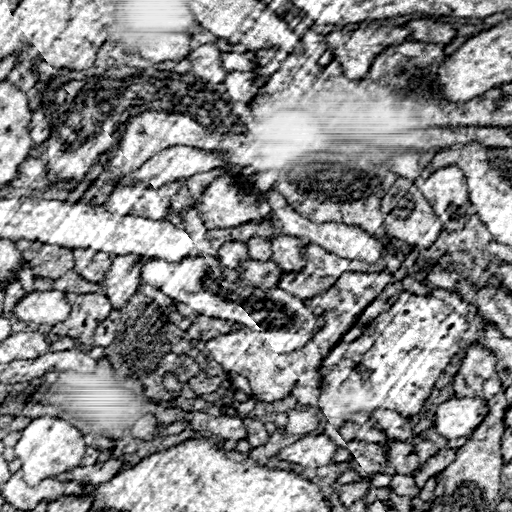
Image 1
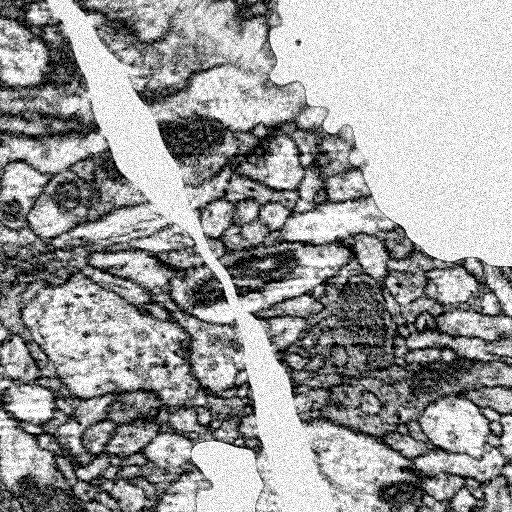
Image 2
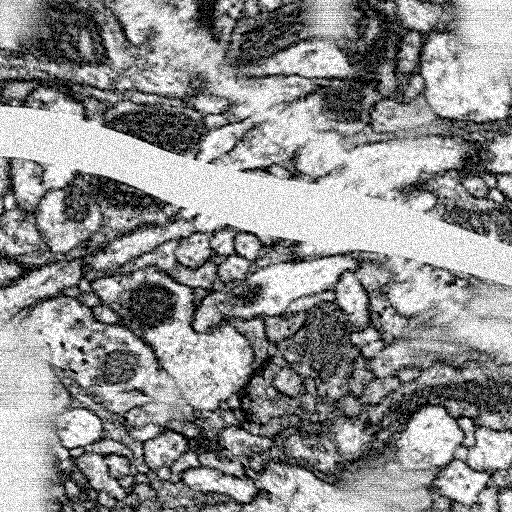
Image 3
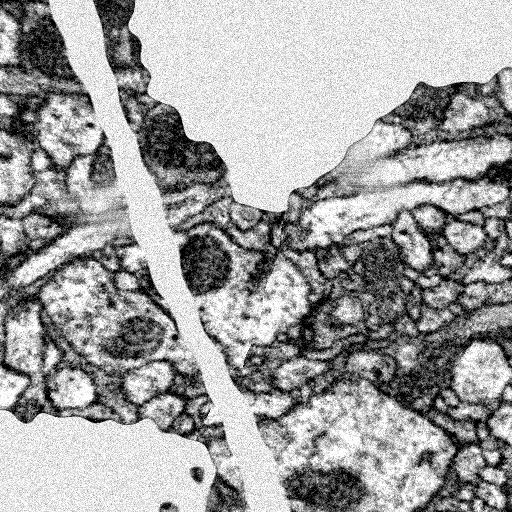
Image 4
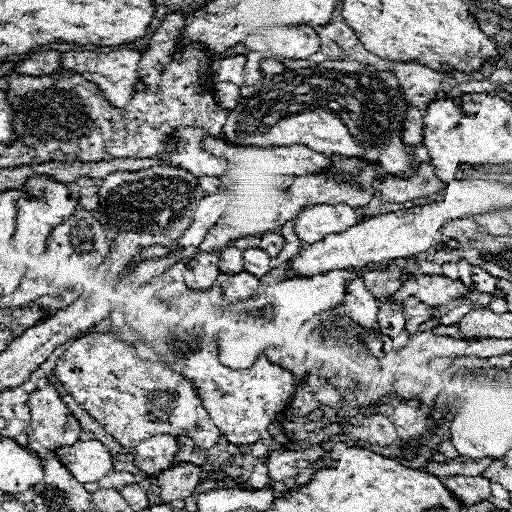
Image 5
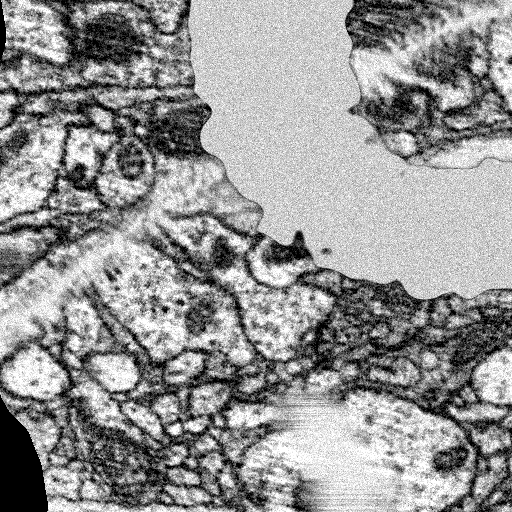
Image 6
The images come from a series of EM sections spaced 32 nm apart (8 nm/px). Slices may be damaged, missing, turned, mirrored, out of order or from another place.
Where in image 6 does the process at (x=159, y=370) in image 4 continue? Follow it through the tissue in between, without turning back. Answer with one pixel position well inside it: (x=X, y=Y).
(x=185, y=367)

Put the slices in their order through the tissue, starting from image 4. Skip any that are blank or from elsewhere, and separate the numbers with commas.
4, 3, 5, 6, 1, 2

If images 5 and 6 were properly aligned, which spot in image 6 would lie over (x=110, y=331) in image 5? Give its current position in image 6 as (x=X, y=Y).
(x=147, y=241)

